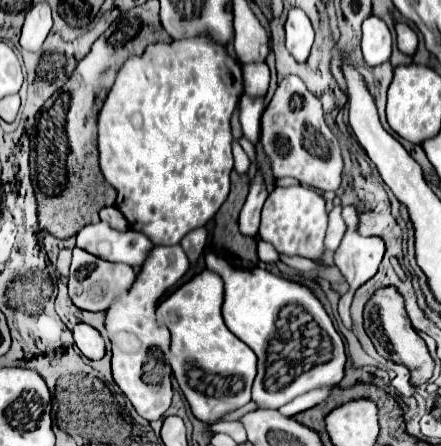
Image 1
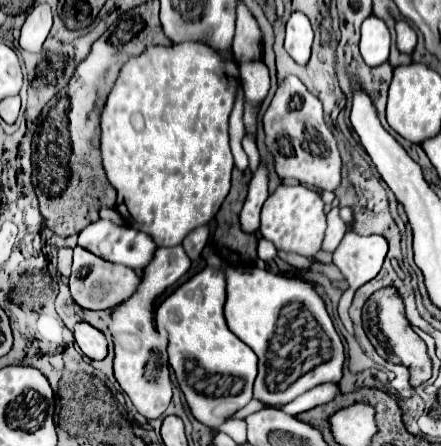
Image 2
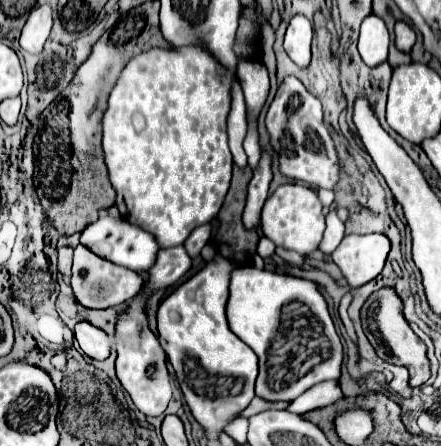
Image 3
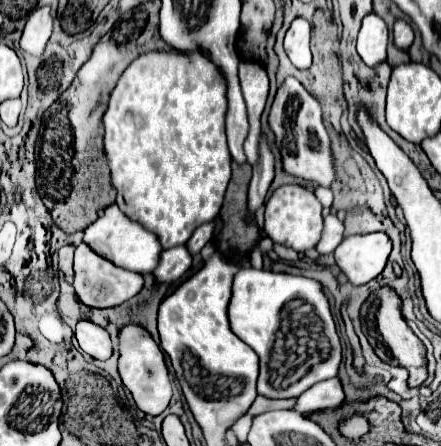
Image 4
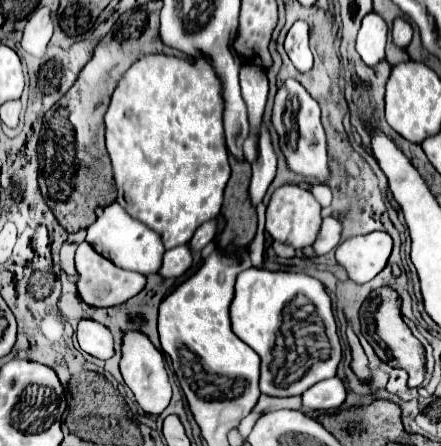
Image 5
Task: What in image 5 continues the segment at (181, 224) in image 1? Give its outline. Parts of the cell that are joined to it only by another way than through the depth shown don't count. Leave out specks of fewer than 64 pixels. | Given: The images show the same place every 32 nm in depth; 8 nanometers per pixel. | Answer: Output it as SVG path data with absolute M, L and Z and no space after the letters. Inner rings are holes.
M148 54L136 60L120 78L104 116L106 150L112 162L120 206L150 230L158 232L164 248L188 244L196 228L220 214L222 194L230 178L228 148L222 128L222 82L212 64L202 58L188 62L166 54Z

